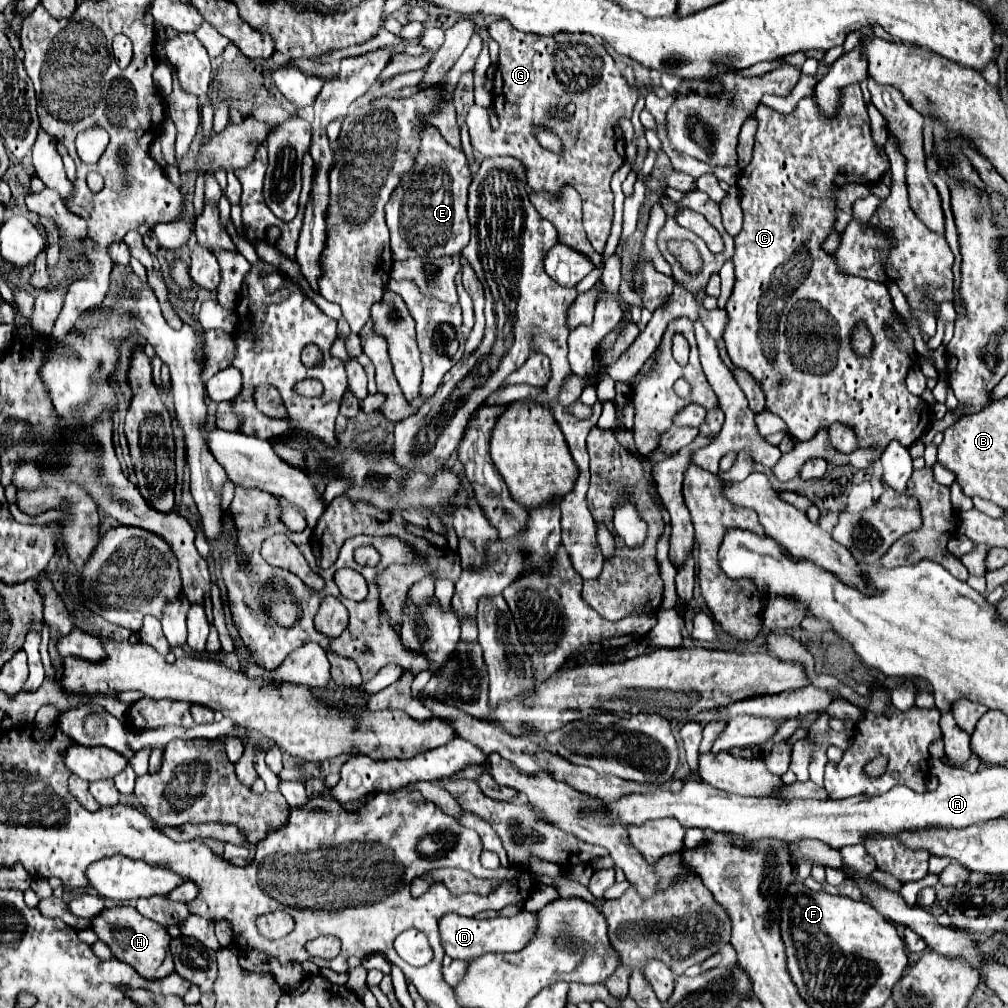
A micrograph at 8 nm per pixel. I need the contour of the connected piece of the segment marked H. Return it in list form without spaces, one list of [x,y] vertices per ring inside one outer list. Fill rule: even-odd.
[[[112,907],[104,909],[96,917],[90,919],[92,931],[98,935],[100,941],[104,941],[116,959],[130,963],[144,979],[160,979],[164,975],[170,975],[174,971],[172,967],[172,953],[170,953],[170,935],[164,927],[160,927],[156,921],[140,915],[134,907]]]

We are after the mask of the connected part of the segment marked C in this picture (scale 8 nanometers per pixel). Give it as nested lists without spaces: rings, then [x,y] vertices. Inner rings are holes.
[[[860,85],[842,89],[838,109],[830,117],[818,111],[814,95],[802,99],[790,115],[780,115],[762,103],[754,115],[758,117],[754,155],[750,165],[738,175],[744,227],[734,237],[736,251],[732,263],[736,267],[736,285],[726,303],[730,321],[724,333],[728,355],[762,383],[766,409],[776,413],[786,423],[788,433],[798,441],[808,441],[820,427],[840,421],[852,425],[860,447],[880,445],[884,449],[892,439],[910,447],[932,421],[928,403],[912,395],[906,387],[906,375],[916,363],[914,339],[900,325],[896,325],[900,333],[898,341],[886,337],[884,325],[894,317],[894,305],[886,285],[840,271],[836,257],[822,249],[822,243],[834,231],[836,191],[850,183],[876,183],[890,169],[888,155],[872,139],[868,107]],[[860,321],[868,325],[876,343],[868,359],[856,357],[850,349],[850,331]]]

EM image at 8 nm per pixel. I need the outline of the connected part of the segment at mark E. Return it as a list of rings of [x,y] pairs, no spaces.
[[[426,126],[418,149],[416,165],[400,181],[400,187],[386,203],[386,225],[390,229],[390,247],[394,259],[422,255],[424,249],[446,245],[446,255],[460,253],[468,245],[470,225],[466,215],[470,187],[470,169],[460,149],[452,147],[437,128]]]

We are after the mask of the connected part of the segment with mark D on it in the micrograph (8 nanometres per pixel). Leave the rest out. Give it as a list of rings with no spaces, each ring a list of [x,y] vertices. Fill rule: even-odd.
[[[528,911],[516,915],[516,917],[494,917],[494,919],[476,919],[476,917],[462,917],[456,913],[446,913],[440,921],[440,939],[444,953],[450,955],[452,959],[476,959],[486,953],[510,953],[510,951],[520,951],[532,937],[534,933],[534,915]]]

